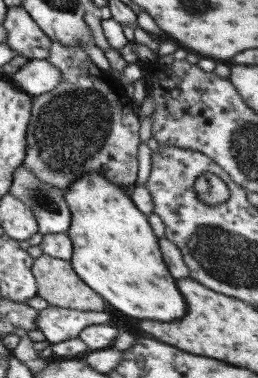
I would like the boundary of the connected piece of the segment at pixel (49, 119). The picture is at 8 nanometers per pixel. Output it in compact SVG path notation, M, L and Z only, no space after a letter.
M50 41L46 60L60 70L61 82L42 97L32 96L22 164L38 180L62 191L81 175L92 172L102 173L117 186L134 184L139 121L123 95L123 87L98 69L81 47Z

